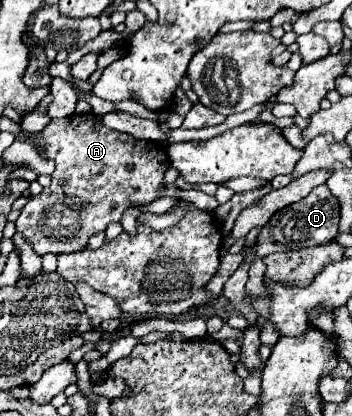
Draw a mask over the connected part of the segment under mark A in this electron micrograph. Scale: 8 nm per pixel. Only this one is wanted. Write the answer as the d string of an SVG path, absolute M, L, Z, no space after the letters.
M72 114L60 120L50 120L44 130L34 134L22 132L16 138L32 144L38 150L44 148L46 158L56 162L52 184L38 196L30 198L16 220L16 230L26 238L36 254L70 254L84 250L94 234L104 232L110 222L120 222L128 208L148 206L150 202L158 200L160 192L164 190L164 172L170 168L166 150L158 142L138 140L130 134L110 130L100 122L100 116L96 114Z

